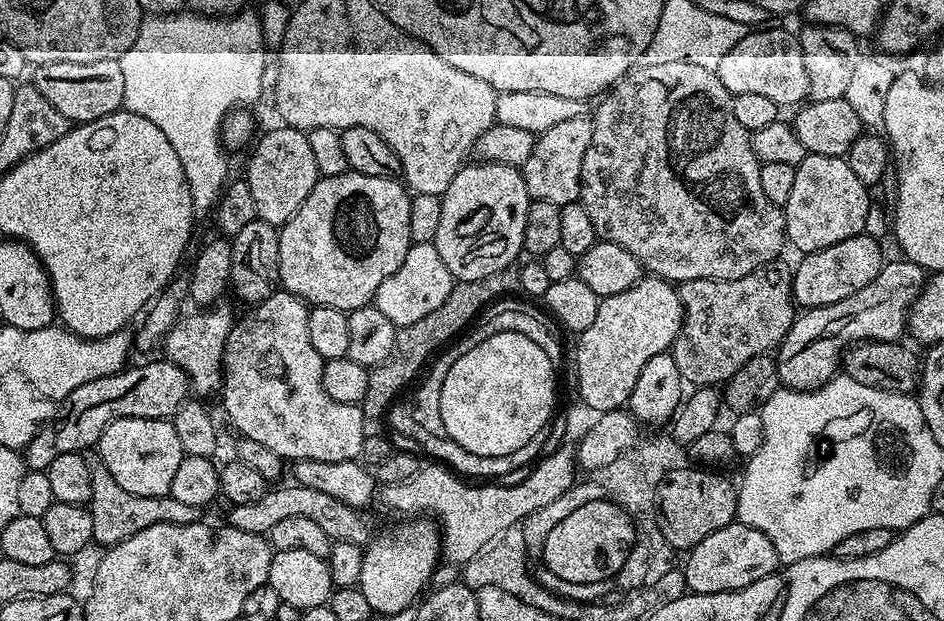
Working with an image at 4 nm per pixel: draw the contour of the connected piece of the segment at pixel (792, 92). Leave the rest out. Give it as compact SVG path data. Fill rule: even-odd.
M772 28L769 32L756 31L760 30L749 31L748 36L742 38L742 42L738 42L738 46L734 46L734 50L730 50L730 54L726 54L726 58L722 58L722 62L718 62L714 71L718 74L722 86L726 86L726 90L733 96L763 94L764 97L771 98L773 102L781 106L803 105L809 99L810 78L806 78L806 62L802 58L802 46L799 39L793 33L791 36L784 28Z

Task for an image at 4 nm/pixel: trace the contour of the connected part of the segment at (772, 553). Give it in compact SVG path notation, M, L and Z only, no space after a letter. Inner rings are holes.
M739 522L722 526L722 530L714 530L714 534L706 534L698 546L687 549L685 556L688 557L682 564L682 571L687 591L692 594L742 590L750 586L750 582L758 582L758 578L766 578L777 571L782 564L778 550L774 550L774 542L770 542L762 530Z

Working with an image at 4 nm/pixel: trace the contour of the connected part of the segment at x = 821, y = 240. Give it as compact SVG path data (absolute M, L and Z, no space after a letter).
M805 155L803 162L796 165L790 202L782 206L787 243L791 247L793 244L800 254L807 254L863 233L870 205L868 192L866 185L858 182L854 170L850 170L845 157Z

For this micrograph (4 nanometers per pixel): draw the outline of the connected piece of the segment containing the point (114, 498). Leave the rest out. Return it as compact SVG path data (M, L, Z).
M99 454L88 456L90 466L90 498L86 505L88 513L92 515L94 530L93 541L98 545L111 546L138 534L138 530L146 530L146 526L159 524L195 524L201 519L201 509L186 506L178 502L172 495L166 496L139 496L130 494L130 490L122 490L118 482L114 482L114 474L106 470Z

